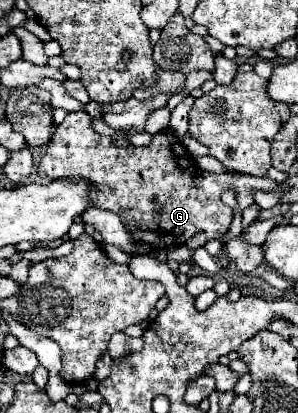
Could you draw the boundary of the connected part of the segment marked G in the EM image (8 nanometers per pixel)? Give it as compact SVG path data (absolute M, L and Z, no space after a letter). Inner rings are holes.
M84 111L68 113L62 125L58 125L48 151L38 163L38 173L50 179L70 177L94 183L96 193L92 195L92 205L114 211L122 217L122 223L136 241L132 255L142 249L160 249L184 243L200 229L208 239L220 239L234 217L232 207L220 201L224 189L232 189L236 193L238 207L246 209L254 205L254 191L276 191L282 187L282 183L270 177L260 179L246 173L202 173L194 167L192 157L186 153L180 139L170 131L154 135L150 147L114 147L110 137L94 131L90 115ZM122 211L132 211L132 215L124 217Z

